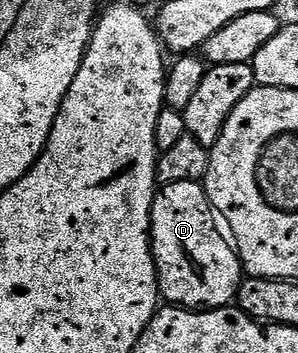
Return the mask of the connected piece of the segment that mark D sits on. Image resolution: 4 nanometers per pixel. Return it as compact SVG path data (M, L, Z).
M165 183L157 190L156 200L152 202L150 229L156 280L160 283L160 298L165 304L185 309L211 309L229 306L235 300L236 291L242 282L240 256L236 254L235 246L226 238L225 232L216 228L215 222L212 204L200 183Z

